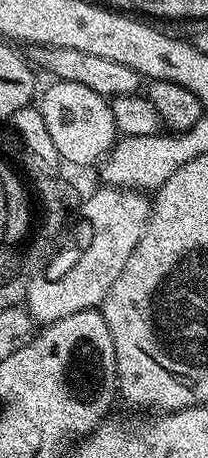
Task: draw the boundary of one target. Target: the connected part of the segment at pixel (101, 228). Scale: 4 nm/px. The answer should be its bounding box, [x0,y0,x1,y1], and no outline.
[23,188,151,327]

